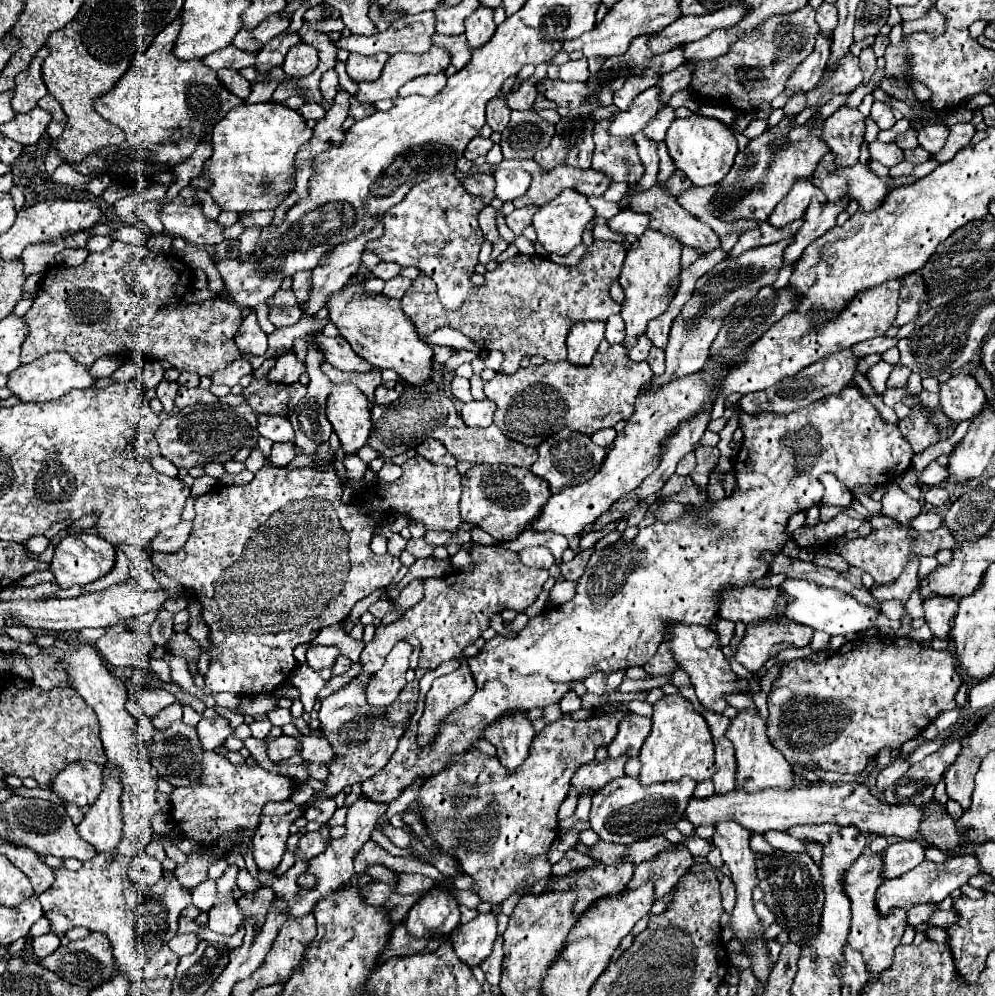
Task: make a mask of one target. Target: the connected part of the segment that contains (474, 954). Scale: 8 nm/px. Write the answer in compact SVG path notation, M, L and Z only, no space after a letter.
M481 913L459 929L459 937L451 941L457 957L469 967L479 967L493 949L497 939L497 919L493 913Z

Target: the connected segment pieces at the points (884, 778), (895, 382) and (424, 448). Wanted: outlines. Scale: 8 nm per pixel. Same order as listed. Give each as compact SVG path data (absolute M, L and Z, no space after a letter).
M899 759L899 761L893 761L889 767L885 767L879 775L877 775L877 783L875 783L875 789L877 791L885 791L887 787L891 787L895 781L901 779L901 775L909 769L909 765Z
M897 364L891 372L891 377L888 378L886 386L888 388L899 388L907 384L911 369L906 366Z
M435 439L423 441L421 445L415 447L415 451L417 451L421 457L425 457L429 463L433 463L433 465L455 467L455 463L457 463L455 457L451 457L451 453L447 453L447 449L443 447L443 443L441 443L441 441L435 441Z

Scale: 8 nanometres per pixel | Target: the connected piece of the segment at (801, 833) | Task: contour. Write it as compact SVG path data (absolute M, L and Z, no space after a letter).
M811 825L811 827L791 827L787 833L791 837L797 839L811 839L811 841L819 841L819 843L827 843L831 839L831 833L837 831L837 825Z

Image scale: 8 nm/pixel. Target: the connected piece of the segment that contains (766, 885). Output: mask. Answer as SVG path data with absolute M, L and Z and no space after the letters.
M775 851L767 857L757 857L757 887L763 891L765 905L775 913L775 921L789 935L789 941L805 945L817 937L821 927L821 911L825 901L825 891L821 883L819 867L807 857L807 853L787 853Z

